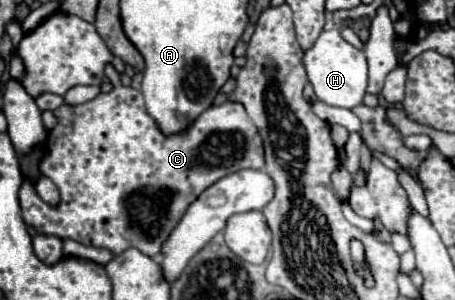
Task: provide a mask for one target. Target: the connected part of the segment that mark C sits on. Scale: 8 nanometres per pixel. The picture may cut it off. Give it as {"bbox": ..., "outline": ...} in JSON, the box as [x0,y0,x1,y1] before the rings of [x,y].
{"bbox":[21,64,265,256],"outline":[[[107,64],[104,70],[106,77],[111,77],[113,82],[113,90],[109,94],[99,94],[97,98],[85,102],[85,104],[77,104],[77,106],[71,106],[71,104],[63,104],[59,106],[57,110],[53,110],[53,114],[57,116],[57,126],[49,131],[47,136],[47,154],[43,156],[43,160],[39,162],[39,170],[41,174],[45,174],[47,178],[51,178],[55,182],[55,186],[59,188],[61,192],[61,202],[57,208],[53,206],[47,206],[47,204],[41,204],[41,208],[27,208],[27,202],[21,202],[21,212],[23,212],[23,220],[25,224],[31,226],[31,220],[33,220],[33,228],[39,232],[39,234],[51,234],[51,236],[57,236],[57,238],[73,238],[85,246],[95,246],[95,248],[107,248],[113,252],[113,256],[121,254],[123,250],[127,248],[137,248],[139,252],[143,252],[145,256],[157,256],[159,250],[161,250],[161,244],[167,240],[167,234],[175,228],[175,222],[179,222],[183,210],[187,210],[187,206],[211,184],[215,184],[217,180],[221,180],[223,176],[227,174],[233,174],[237,170],[245,170],[245,168],[253,168],[253,170],[263,170],[265,166],[265,156],[263,156],[263,142],[261,142],[261,136],[253,124],[253,120],[247,116],[245,108],[237,102],[225,102],[225,104],[219,104],[219,106],[211,106],[207,108],[203,114],[199,114],[185,130],[177,132],[177,134],[171,134],[171,136],[165,136],[161,130],[159,130],[159,124],[145,112],[145,102],[143,102],[143,94],[139,90],[133,90],[133,88],[127,88],[127,86],[121,86],[121,74],[117,72],[111,64]]]}

